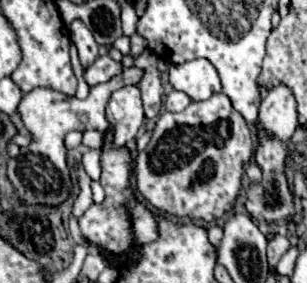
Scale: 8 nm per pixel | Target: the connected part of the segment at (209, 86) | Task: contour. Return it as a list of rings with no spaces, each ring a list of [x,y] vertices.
[[[192,60],[186,64],[170,66],[170,84],[188,94],[190,100],[208,100],[212,94],[220,92],[220,78],[216,68],[204,60]]]

